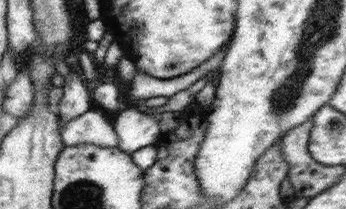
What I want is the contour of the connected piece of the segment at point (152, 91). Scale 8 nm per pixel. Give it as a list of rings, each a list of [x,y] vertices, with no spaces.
[[[226,46],[210,57],[208,61],[201,66],[194,67],[192,71],[184,76],[176,76],[172,79],[158,79],[151,75],[142,73],[138,67],[135,69],[134,78],[131,81],[130,91],[128,91],[128,99],[137,104],[150,99],[150,97],[172,97],[178,91],[188,89],[192,83],[206,77],[206,74],[212,70],[222,66],[224,61],[224,53]]]

